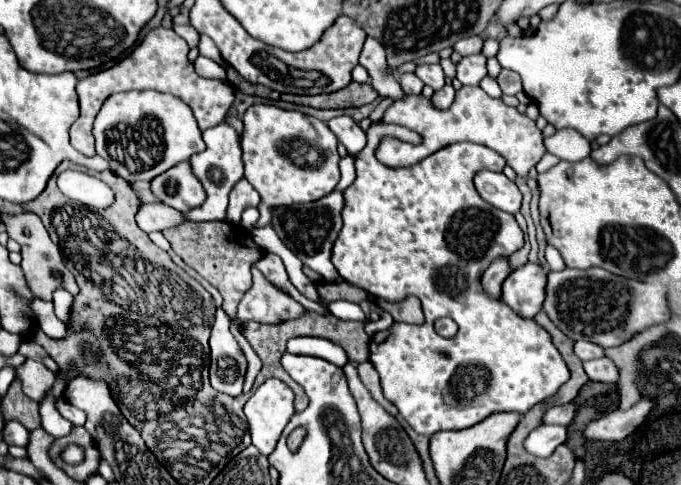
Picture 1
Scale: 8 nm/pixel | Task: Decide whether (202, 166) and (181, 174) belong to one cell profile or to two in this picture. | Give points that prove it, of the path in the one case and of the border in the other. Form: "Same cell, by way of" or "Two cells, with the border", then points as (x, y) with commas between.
Two cells, with the border (184, 213), (191, 211), (193, 208), (199, 207), (206, 200), (206, 192), (203, 190), (203, 185), (201, 184), (201, 181), (194, 175), (189, 161)

